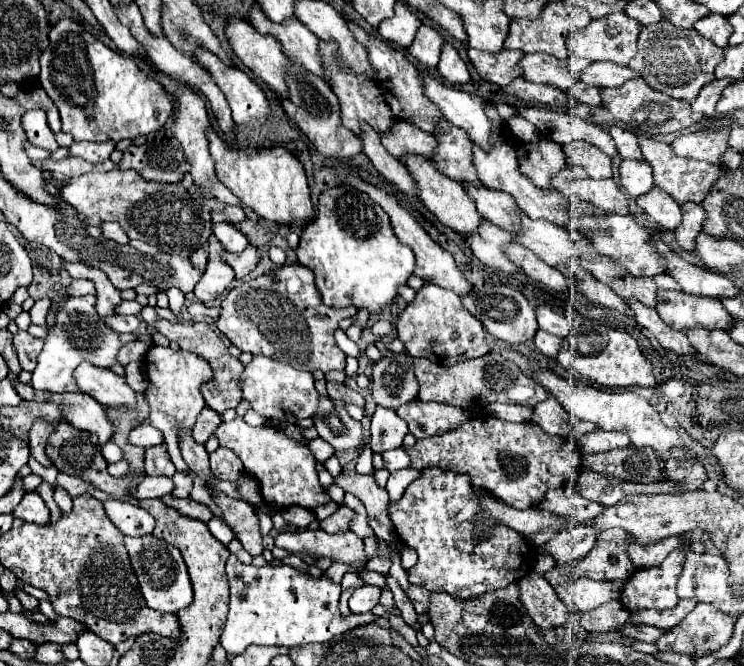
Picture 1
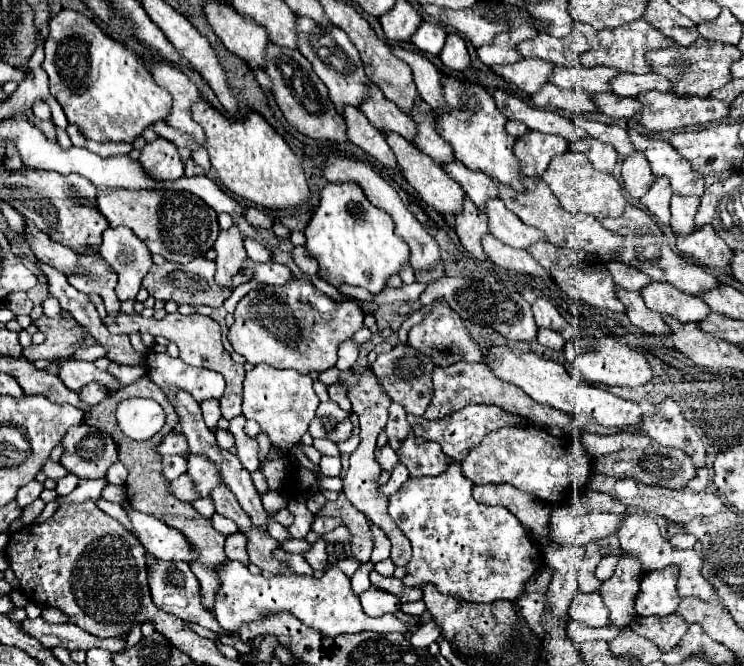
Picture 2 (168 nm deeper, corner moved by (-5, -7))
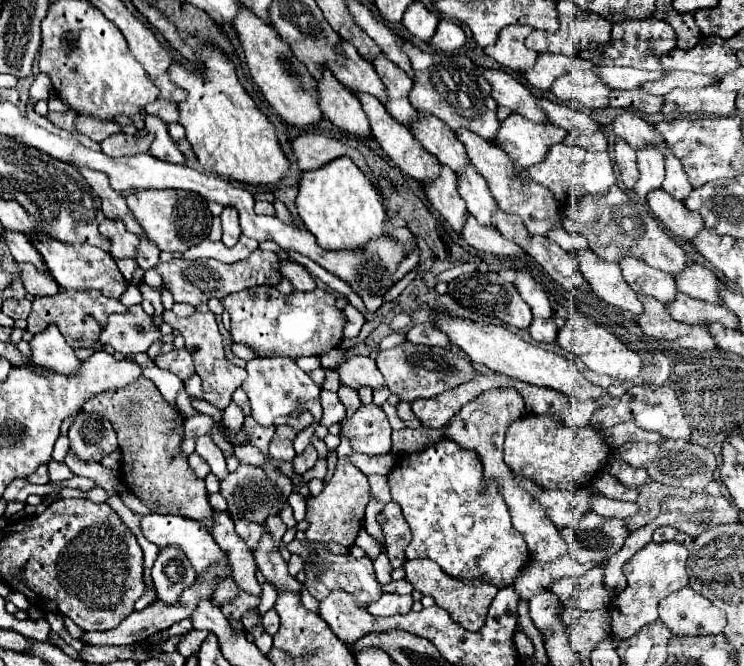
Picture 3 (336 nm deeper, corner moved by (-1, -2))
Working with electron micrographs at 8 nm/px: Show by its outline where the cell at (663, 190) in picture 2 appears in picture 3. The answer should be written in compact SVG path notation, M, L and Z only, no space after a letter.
M645 147L645 149L637 151L637 167L639 167L639 179L633 187L633 191L645 199L647 193L653 189L659 189L665 179L661 151L657 151L657 147Z

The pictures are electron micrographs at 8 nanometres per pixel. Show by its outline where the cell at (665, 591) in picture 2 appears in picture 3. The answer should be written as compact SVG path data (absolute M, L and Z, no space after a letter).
M677 541L665 543L647 543L641 551L637 551L623 567L627 587L619 591L609 603L611 615L611 635L617 639L633 637L643 625L657 619L657 605L665 595L671 595L689 583L689 575L685 569L687 563L687 547Z

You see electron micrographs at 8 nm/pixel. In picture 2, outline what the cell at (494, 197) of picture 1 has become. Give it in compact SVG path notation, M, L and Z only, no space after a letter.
M451 162L451 164L445 164L443 170L455 180L461 184L461 188L465 190L465 194L473 200L473 204L479 208L479 210L485 210L485 204L487 200L491 198L499 198L499 188L497 184L485 176L483 172L473 172L469 168L465 168L465 164L461 162Z

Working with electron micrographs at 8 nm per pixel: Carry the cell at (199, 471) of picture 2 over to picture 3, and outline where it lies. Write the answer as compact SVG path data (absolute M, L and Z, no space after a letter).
M197 437L197 449L195 451L209 463L209 467L217 475L217 479L225 479L229 475L229 471L225 467L225 455L213 443L211 437Z

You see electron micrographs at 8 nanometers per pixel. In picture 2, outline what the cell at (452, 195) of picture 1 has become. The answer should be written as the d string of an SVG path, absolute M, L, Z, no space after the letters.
M389 134L387 136L387 144L395 152L397 162L401 164L401 172L403 172L405 180L417 190L417 194L421 196L421 200L425 204L429 204L431 208L435 208L443 216L457 216L457 214L461 214L463 200L465 200L465 192L463 192L463 188L451 176L447 176L447 172L441 166L437 166L417 146L413 146L411 142L407 142L405 138L401 138L397 134Z

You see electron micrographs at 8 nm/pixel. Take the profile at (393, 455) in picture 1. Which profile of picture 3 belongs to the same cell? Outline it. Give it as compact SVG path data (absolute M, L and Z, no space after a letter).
M373 403L363 405L353 417L339 423L341 435L349 439L353 451L381 455L391 451L391 425L385 411Z

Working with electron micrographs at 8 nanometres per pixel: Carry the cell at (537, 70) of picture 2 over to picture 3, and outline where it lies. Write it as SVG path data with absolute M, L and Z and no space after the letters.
M543 53L539 55L537 63L533 69L523 73L523 77L537 89L549 91L549 87L555 83L557 77L577 71L577 69L591 69L593 63L585 61L581 57L565 57L565 55L555 55L555 53Z

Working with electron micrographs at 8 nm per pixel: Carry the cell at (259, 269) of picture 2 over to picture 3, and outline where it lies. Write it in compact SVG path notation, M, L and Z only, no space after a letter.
M287 261L287 263L279 265L279 271L281 271L283 277L287 277L291 281L291 285L297 291L313 291L317 287L317 283L309 275L309 271L305 267L301 267L299 263L295 263L295 261Z

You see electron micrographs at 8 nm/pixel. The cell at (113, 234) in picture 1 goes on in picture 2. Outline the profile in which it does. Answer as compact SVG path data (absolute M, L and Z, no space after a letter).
M125 226L107 228L103 232L103 242L99 246L101 256L119 274L119 284L115 288L121 302L135 300L143 276L153 266L151 252L145 244Z

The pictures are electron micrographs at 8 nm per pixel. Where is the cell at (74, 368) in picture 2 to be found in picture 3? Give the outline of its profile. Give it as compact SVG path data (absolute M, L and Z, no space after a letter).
M49 325L45 331L33 335L29 345L33 351L31 361L35 365L53 369L63 375L73 375L79 371L79 359L59 333L57 325Z

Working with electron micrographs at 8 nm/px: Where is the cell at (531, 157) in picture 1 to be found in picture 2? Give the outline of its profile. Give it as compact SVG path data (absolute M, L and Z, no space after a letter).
M527 132L525 136L517 138L515 156L521 160L521 170L529 178L541 178L547 166L555 156L561 156L569 150L569 142L561 136L541 134L541 132Z

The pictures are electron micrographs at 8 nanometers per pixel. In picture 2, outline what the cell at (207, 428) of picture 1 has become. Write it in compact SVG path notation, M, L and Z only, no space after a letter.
M205 400L205 402L201 402L201 410L203 410L203 420L205 420L205 424L207 424L207 428L211 430L211 432L215 432L217 430L217 422L219 422L219 418L221 418L221 412L219 412L219 400Z

